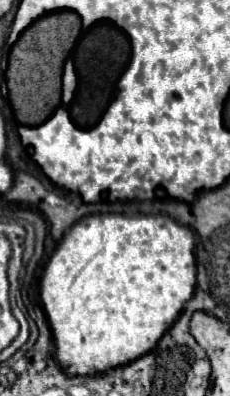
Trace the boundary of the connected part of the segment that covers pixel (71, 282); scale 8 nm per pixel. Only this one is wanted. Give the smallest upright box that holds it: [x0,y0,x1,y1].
[41,213,195,375]

